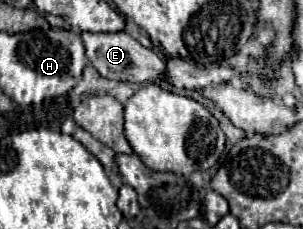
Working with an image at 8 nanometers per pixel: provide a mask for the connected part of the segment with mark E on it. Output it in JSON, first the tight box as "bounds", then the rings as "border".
{"bounds":[82,32,164,82],"border":[[[82,32],[86,56],[90,64],[100,72],[100,76],[110,80],[124,80],[124,82],[148,82],[148,80],[164,80],[164,62],[140,42],[136,42],[128,32]]]}

